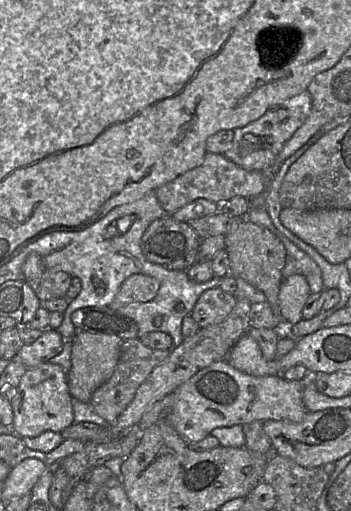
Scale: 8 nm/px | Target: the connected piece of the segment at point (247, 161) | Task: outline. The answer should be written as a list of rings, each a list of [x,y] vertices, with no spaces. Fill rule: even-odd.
[[[308,90],[288,99],[287,101],[269,108],[260,118],[248,125],[234,129],[232,147],[223,155],[235,164],[246,170],[268,170],[273,165],[276,157],[284,144],[293,136],[299,127],[306,121],[312,109],[311,94]],[[243,139],[254,144],[247,155],[240,155],[240,144]]]

